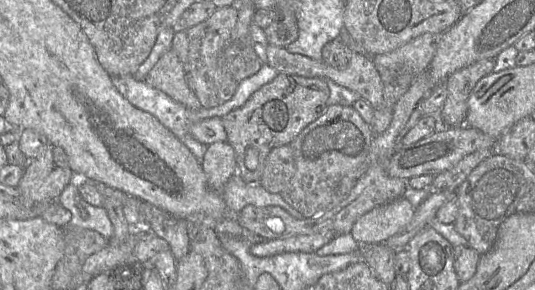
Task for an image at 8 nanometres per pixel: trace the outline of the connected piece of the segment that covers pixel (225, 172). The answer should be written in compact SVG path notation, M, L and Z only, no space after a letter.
M227 141L207 147L202 161L208 187L220 194L230 178L237 173L235 150Z

